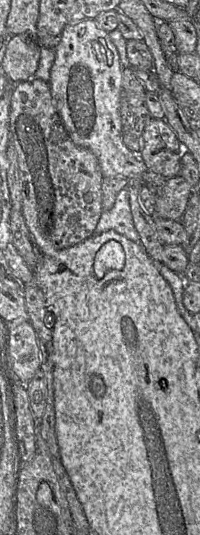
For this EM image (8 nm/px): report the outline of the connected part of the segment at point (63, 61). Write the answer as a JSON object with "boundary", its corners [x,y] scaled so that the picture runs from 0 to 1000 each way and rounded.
{"boundary":[[[425,36],[320,50],[275,92],[245,159],[270,196],[350,260],[375,271],[450,280],[480,292],[515,333],[700,333],[730,348],[805,348],[830,335],[760,321],[705,293],[655,284],[615,267],[600,219],[610,148],[615,123],[590,93],[545,62],[500,52],[475,36]]]}

